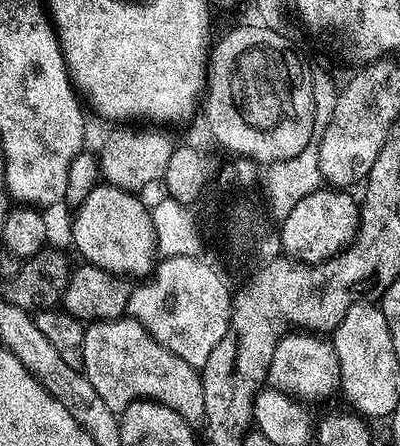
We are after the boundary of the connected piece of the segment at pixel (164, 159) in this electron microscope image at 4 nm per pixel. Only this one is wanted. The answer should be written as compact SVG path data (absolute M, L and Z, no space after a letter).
M123 124L103 142L103 151L98 151L102 181L122 190L143 192L146 186L162 183L165 167L173 157L177 142L166 134L166 129L151 124Z

